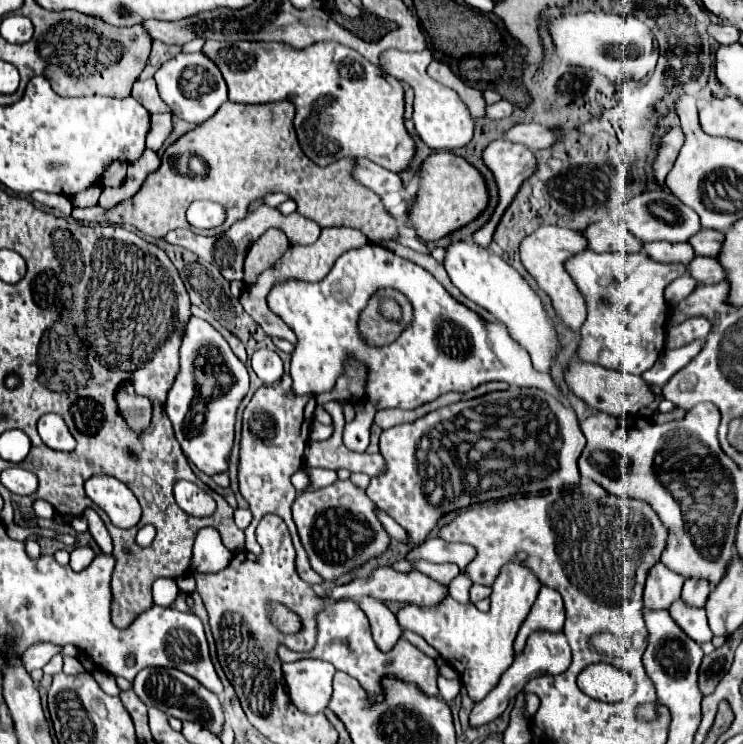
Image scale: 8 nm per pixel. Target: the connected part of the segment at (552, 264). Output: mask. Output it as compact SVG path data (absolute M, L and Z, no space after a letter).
M542 226L536 232L528 234L522 242L520 242L520 260L522 266L526 268L526 272L536 280L538 288L542 292L546 292L546 296L552 302L552 308L556 310L556 316L560 318L560 322L578 332L586 320L586 304L584 298L580 296L576 284L572 284L572 278L566 274L564 270L564 260L570 258L574 252L582 252L586 250L586 240L580 232L568 230L568 228L560 228L560 226Z

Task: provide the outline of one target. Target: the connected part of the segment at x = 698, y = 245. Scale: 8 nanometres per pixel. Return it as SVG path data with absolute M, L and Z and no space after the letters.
M702 228L688 242L694 248L694 254L698 254L698 256L716 256L716 252L720 252L722 240L724 240L724 236L720 232Z

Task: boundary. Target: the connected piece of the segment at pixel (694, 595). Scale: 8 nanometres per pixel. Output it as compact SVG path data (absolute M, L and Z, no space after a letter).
M686 578L684 588L682 588L682 600L688 606L704 606L706 598L710 592L708 580L696 580L696 578Z

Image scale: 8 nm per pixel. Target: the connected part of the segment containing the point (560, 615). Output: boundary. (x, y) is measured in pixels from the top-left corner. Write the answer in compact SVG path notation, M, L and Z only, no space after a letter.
M542 586L538 600L532 606L532 614L528 614L528 620L522 624L522 628L516 636L516 644L514 644L516 654L524 652L526 638L532 630L552 630L552 632L562 630L564 614L566 614L566 610L564 610L564 602L562 602L560 592L556 592L548 586Z

